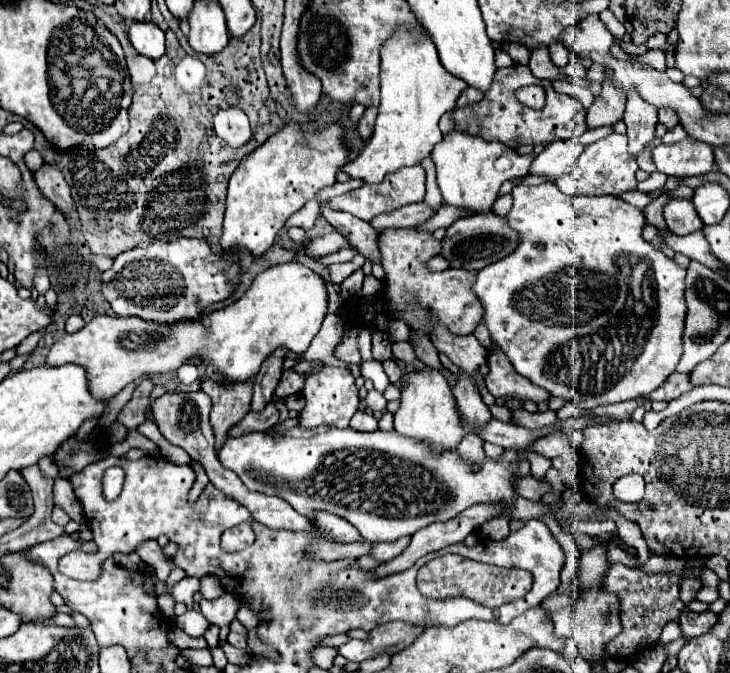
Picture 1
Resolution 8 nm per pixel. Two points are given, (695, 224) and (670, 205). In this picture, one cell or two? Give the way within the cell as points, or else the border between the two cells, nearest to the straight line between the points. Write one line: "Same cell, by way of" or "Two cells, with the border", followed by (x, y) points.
Same cell, by way of (687, 215)

